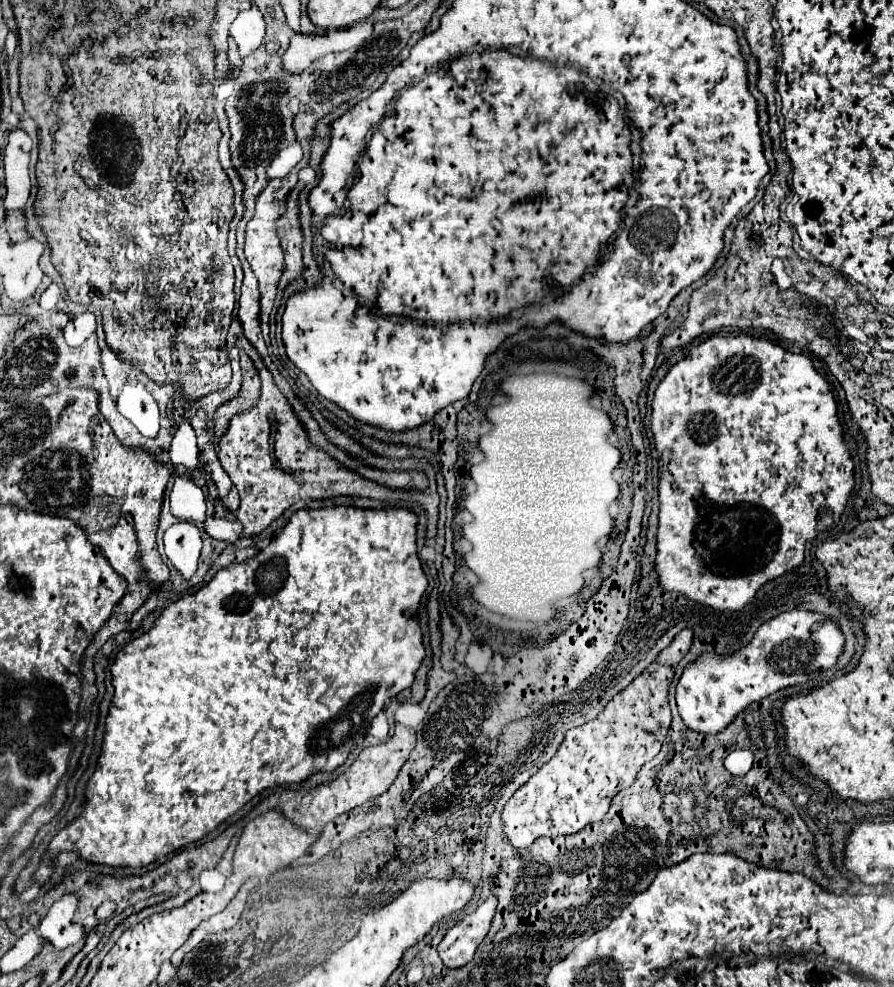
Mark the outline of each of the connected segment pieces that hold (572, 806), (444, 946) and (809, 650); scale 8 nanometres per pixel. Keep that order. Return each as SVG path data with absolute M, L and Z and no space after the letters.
M686 628L630 686L608 702L598 718L566 732L554 758L520 786L502 810L502 836L510 846L526 848L542 836L576 834L584 826L604 818L612 798L628 788L640 766L660 752L672 722L668 684L690 646L692 630Z
M490 896L472 914L468 914L464 920L454 924L446 932L444 940L438 946L438 954L448 968L460 968L472 960L478 944L490 930L496 912L496 902L498 898Z
M790 610L782 612L776 618L764 622L752 636L752 640L732 654L716 654L704 652L700 658L690 662L676 686L676 704L684 724L698 734L718 734L722 732L738 712L742 712L748 704L758 702L782 688L804 684L814 678L820 670L836 664L844 646L844 636L838 624L828 620L824 614L806 612L806 610Z

